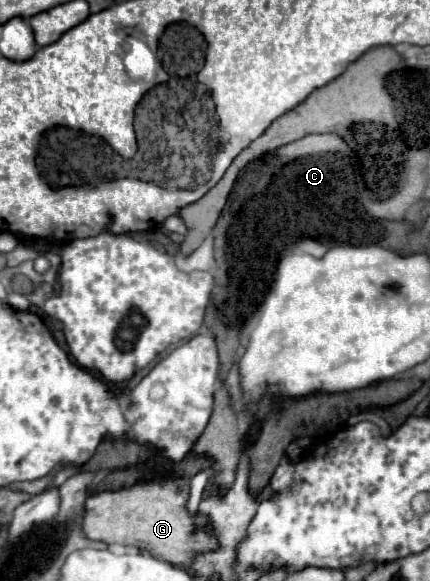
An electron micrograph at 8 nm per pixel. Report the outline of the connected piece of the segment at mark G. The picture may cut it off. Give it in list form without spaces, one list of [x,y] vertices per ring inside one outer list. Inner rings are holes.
[[[161,479],[139,483],[131,489],[105,491],[87,497],[83,515],[83,535],[91,541],[103,541],[107,545],[119,543],[125,547],[137,547],[151,553],[155,559],[189,565],[195,553],[213,549],[215,539],[203,533],[205,519],[199,515],[189,515],[185,509],[189,497],[189,485],[183,479]]]

